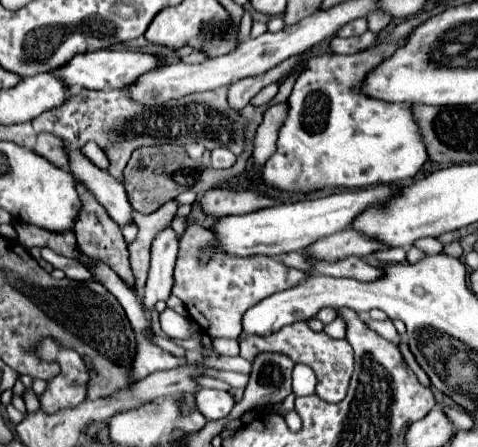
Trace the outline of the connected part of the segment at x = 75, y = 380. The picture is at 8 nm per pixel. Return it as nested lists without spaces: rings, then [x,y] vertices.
[[[44,339],[36,351],[40,351],[40,359],[60,363],[62,369],[60,375],[48,381],[48,389],[40,399],[40,407],[54,413],[62,407],[76,407],[76,403],[82,403],[88,381],[88,369],[82,357],[68,347],[60,347],[60,343],[52,343],[52,339]]]

